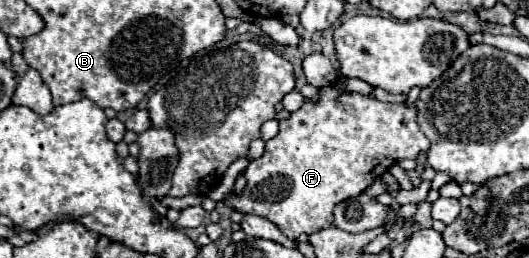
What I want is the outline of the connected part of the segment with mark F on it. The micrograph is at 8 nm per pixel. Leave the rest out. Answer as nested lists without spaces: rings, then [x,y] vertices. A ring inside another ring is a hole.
[[[339,84],[325,86],[319,92],[321,98],[317,104],[305,102],[287,120],[281,120],[281,130],[267,142],[265,154],[247,166],[245,190],[241,194],[231,192],[223,198],[225,206],[231,210],[271,220],[291,240],[297,240],[301,234],[329,228],[333,222],[333,208],[339,202],[359,196],[377,176],[389,170],[393,162],[401,158],[417,158],[417,154],[427,152],[431,144],[417,126],[415,108],[407,108],[405,104],[385,104],[355,92],[341,92]]]

